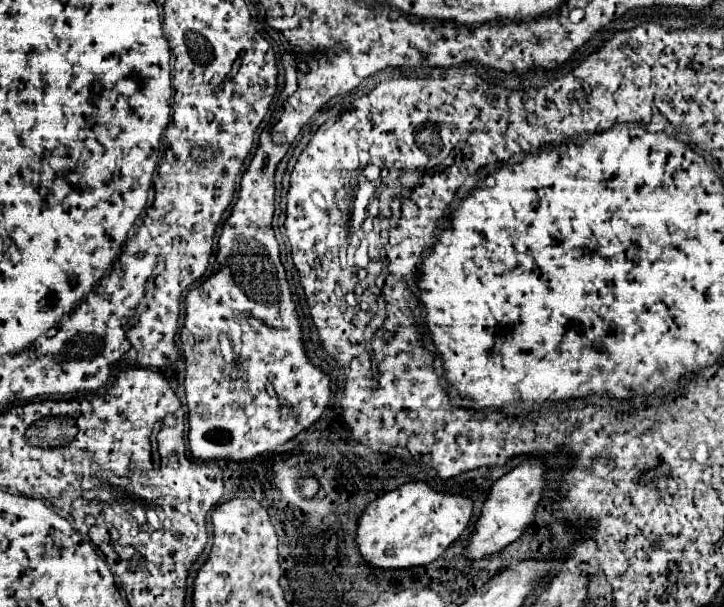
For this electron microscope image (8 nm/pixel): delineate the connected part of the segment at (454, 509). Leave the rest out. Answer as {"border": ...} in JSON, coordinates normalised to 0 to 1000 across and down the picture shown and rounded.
{"border":[[[570,792],[512,825],[493,858],[493,904],[515,937],[568,937],[601,924],[648,865],[653,825],[637,815],[612,815],[590,796]]]}

